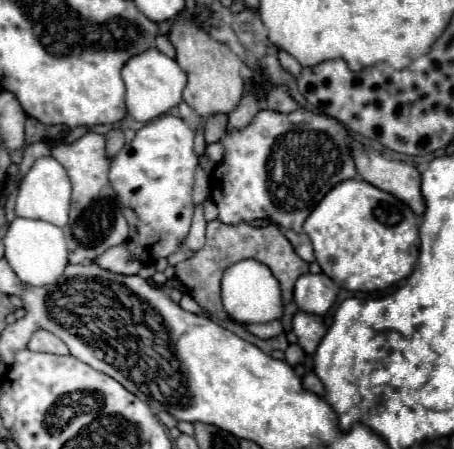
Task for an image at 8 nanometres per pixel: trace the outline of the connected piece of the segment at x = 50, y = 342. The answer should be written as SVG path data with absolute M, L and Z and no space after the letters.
M39 329L28 344L31 351L39 353L53 353L53 355L69 355L67 345L53 333Z

